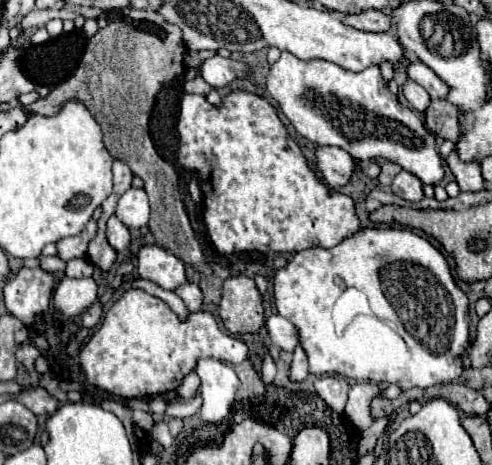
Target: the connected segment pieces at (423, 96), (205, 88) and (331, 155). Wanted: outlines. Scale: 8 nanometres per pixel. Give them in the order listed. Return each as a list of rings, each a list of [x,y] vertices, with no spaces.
[[[411,79],[403,85],[403,95],[407,97],[409,105],[411,105],[417,113],[423,113],[423,111],[429,107],[429,103],[431,103],[429,93],[427,93],[419,83],[415,83],[415,81],[411,81]]]
[[[195,77],[191,81],[185,81],[183,89],[185,89],[185,93],[197,93],[197,95],[207,95],[211,91],[211,87],[201,77]]]
[[[317,147],[315,167],[319,169],[329,187],[341,187],[349,183],[351,173],[355,169],[355,161],[341,147]]]

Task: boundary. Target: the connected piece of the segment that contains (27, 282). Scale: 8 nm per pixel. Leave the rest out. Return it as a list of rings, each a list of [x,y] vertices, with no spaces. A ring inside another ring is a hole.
[[[21,267],[17,275],[11,275],[5,283],[5,305],[23,325],[31,325],[37,315],[43,315],[49,307],[55,279],[43,269]]]

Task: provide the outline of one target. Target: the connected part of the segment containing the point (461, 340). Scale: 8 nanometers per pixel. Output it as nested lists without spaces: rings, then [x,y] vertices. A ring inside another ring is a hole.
[[[395,227],[359,229],[355,235],[347,237],[345,241],[341,241],[339,245],[335,245],[331,249],[313,247],[313,249],[299,251],[299,253],[295,253],[295,257],[289,261],[289,265],[285,269],[279,269],[275,273],[273,289],[275,289],[277,311],[279,311],[279,315],[287,317],[297,327],[301,347],[305,349],[305,353],[309,357],[309,373],[313,373],[317,377],[339,373],[339,375],[355,379],[355,381],[393,383],[393,385],[399,385],[405,391],[405,389],[411,389],[411,387],[431,387],[431,385],[437,385],[437,383],[449,383],[449,381],[461,377],[461,373],[465,371],[465,365],[463,365],[461,357],[469,347],[467,295],[451,279],[449,263],[445,261],[445,257],[427,239],[419,237],[417,233],[413,233],[409,229],[395,229]]]

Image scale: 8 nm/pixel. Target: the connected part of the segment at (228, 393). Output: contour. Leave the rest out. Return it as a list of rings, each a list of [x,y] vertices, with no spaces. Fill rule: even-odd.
[[[199,359],[195,371],[201,377],[201,419],[207,425],[219,425],[227,419],[241,381],[231,365],[215,359]]]

